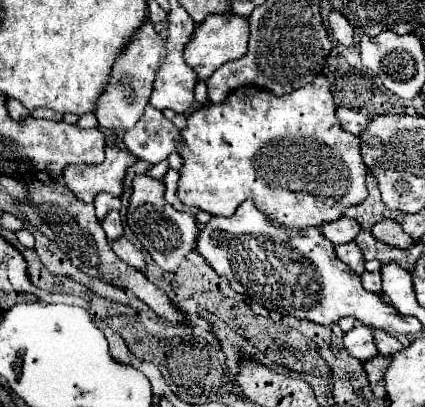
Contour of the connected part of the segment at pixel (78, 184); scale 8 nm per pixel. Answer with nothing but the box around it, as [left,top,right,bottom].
[62,146,136,202]

